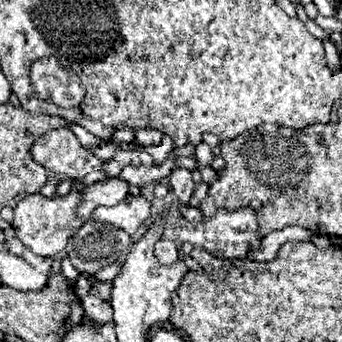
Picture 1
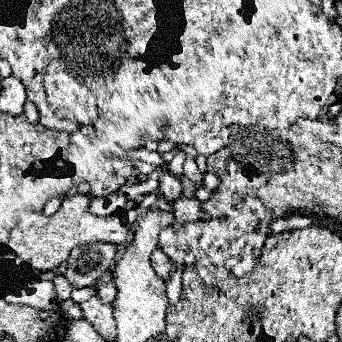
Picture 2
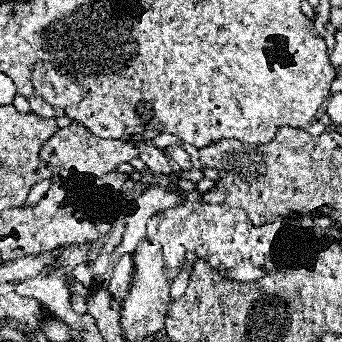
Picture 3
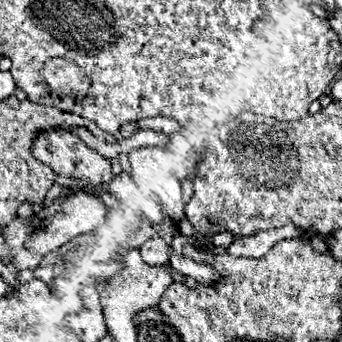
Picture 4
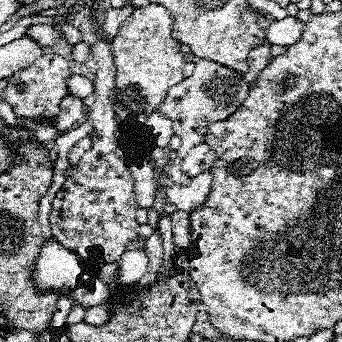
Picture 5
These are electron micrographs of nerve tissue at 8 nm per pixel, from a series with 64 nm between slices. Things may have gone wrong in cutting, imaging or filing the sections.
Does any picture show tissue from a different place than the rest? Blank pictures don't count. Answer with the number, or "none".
none

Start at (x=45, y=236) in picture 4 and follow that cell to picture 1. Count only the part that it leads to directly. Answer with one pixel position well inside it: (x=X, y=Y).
(x=111, y=192)

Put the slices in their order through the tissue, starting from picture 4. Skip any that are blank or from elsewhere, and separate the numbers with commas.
4, 1, 2, 3, 5

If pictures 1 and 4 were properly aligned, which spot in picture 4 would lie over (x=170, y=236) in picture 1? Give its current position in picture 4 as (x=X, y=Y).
(x=159, y=238)

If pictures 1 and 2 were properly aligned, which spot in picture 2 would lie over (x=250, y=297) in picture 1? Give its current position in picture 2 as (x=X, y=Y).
(x=236, y=294)

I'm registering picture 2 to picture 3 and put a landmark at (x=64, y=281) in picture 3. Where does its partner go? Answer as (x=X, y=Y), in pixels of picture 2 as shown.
(x=57, y=289)

